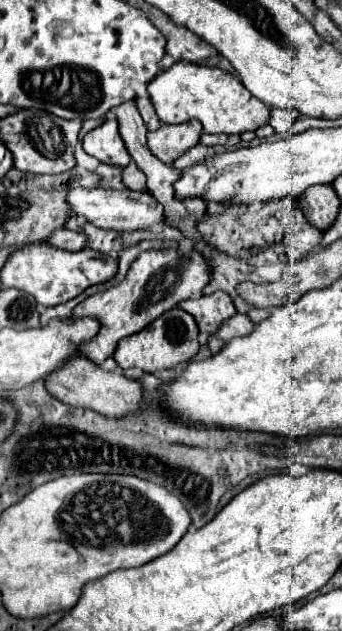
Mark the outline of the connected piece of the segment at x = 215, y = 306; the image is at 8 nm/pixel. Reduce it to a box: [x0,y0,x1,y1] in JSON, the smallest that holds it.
[179,291,237,343]

